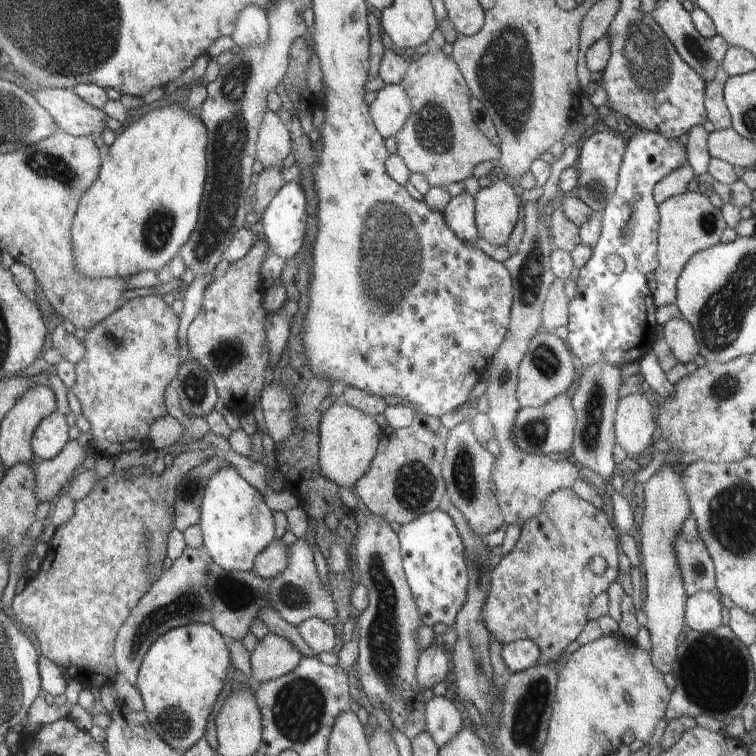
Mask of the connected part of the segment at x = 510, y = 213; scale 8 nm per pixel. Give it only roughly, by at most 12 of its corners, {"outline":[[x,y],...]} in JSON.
{"outline":[[500,179],[475,197],[475,225],[507,246],[521,198]]}

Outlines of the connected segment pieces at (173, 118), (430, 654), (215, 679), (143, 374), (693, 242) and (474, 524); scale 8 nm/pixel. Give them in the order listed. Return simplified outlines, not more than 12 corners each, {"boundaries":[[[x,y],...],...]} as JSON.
{"boundaries":[[[208,133],[115,138],[72,220],[86,278],[158,273],[200,219]],[[439,642],[420,653],[416,676],[422,688],[450,675],[447,649]],[[209,624],[165,632],[136,685],[154,732],[205,735],[231,656]],[[127,300],[74,366],[92,453],[150,445],[180,366],[179,316]],[[700,192],[661,202],[656,307],[675,304],[694,254],[727,224]],[[470,418],[449,430],[442,476],[450,502],[483,537],[502,528],[490,480],[496,458]]]}

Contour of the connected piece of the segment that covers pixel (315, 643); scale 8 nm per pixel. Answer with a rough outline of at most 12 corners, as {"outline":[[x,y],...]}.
{"outline":[[312,617],[297,626],[304,642],[316,652],[337,651],[334,627]]}

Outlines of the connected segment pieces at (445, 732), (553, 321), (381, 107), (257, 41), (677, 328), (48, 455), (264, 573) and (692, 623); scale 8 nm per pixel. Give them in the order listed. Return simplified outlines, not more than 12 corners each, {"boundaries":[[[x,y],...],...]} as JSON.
{"boundaries":[[[444,696],[426,702],[425,731],[439,749],[467,724]],[[560,279],[542,306],[542,330],[566,326],[569,299]],[[385,85],[369,107],[385,139],[412,112],[400,85]],[[258,6],[236,16],[237,48],[268,42],[268,16]],[[681,316],[662,323],[664,340],[686,364],[699,354],[694,330]],[[54,411],[31,440],[32,452],[52,460],[66,446],[69,425]],[[275,538],[254,560],[254,572],[272,580],[288,566],[288,546]],[[700,590],[685,599],[693,631],[722,626],[719,593]]]}

